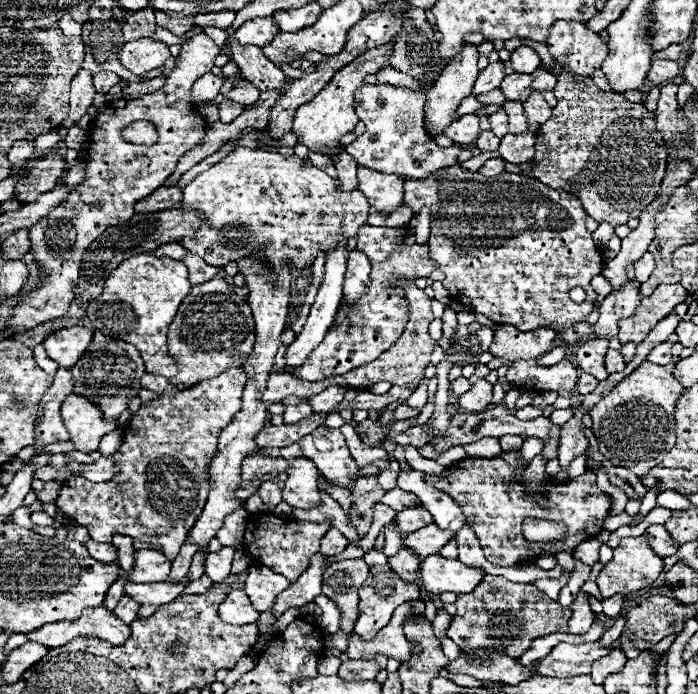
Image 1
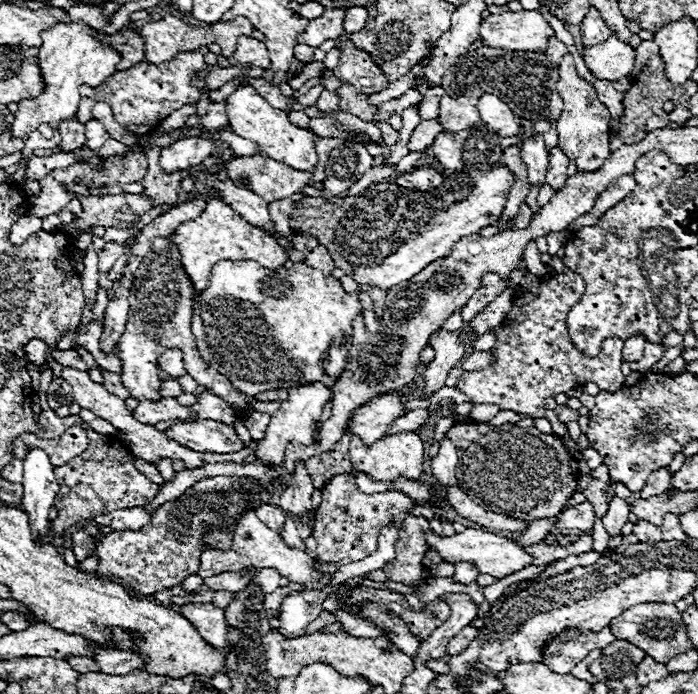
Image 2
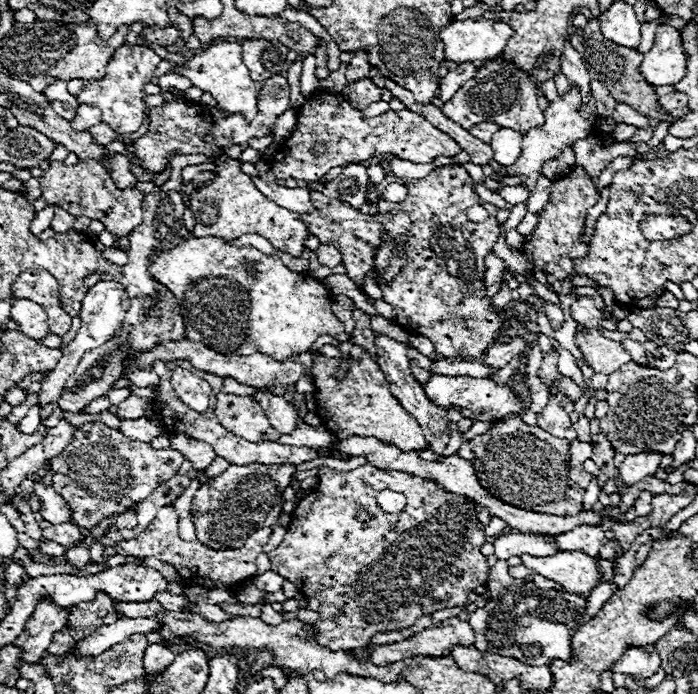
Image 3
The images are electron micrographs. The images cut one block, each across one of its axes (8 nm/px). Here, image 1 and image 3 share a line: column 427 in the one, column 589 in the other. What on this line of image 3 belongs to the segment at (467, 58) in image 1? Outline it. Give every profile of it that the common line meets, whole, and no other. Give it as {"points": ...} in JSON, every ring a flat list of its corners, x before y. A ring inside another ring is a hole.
{"points":[[570,88,570,92,566,92,564,96,558,96,544,110,544,118,546,118,544,126,542,128,536,128,536,130,530,130,528,134,524,134,524,148,522,148,520,160,516,160,516,164,504,168,508,172,508,176,524,176,524,182,520,186,532,190,536,186,538,178,540,178,540,170,542,170,544,162,554,160,574,140,588,136,594,120,598,118,598,110,596,110,596,104,594,104,592,94,590,94,590,102,588,102,588,106,584,110,580,110,578,106,580,106,580,96,578,96,578,90,576,88]]}

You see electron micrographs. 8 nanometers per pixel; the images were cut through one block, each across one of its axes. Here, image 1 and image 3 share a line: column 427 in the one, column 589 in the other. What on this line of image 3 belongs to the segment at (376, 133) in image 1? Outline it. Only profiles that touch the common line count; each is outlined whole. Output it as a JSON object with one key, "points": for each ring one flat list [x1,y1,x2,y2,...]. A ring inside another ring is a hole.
{"points":[[566,42,564,54,560,58,562,64,562,74,568,78,570,86,576,86,580,92,582,102,588,102,588,94,590,94,590,76,588,70,584,66,584,60,580,58,580,54,570,46,570,42],[590,132,586,138,576,140,572,144,572,150,576,154,576,164,584,168,584,172,590,178,598,178,608,164,618,156,636,158,638,152,634,150,632,142,610,142,604,144,600,138,600,132]]}

